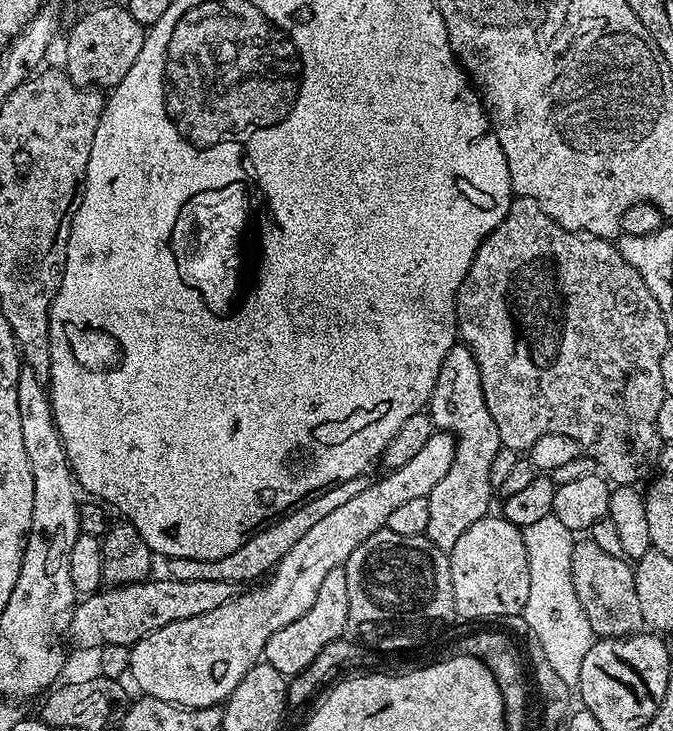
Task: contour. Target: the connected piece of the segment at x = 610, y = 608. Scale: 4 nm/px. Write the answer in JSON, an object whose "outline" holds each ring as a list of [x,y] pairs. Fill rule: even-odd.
{"outline":[[[584,538],[581,544],[580,541],[573,543],[570,570],[574,582],[574,594],[578,594],[578,602],[590,622],[593,637],[630,636],[641,631],[644,619],[642,609],[638,607],[638,593],[634,590],[634,568],[624,556],[606,554],[602,546],[598,546],[590,538]]]}

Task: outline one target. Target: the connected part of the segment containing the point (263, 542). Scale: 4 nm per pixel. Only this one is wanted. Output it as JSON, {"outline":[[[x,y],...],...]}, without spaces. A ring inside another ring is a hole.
{"outline":[[[363,475],[355,476],[346,482],[334,485],[333,488],[328,488],[319,496],[314,496],[305,504],[301,504],[293,512],[279,517],[273,524],[267,524],[261,532],[255,532],[246,543],[238,546],[238,550],[234,550],[234,554],[226,554],[226,558],[218,558],[217,560],[171,558],[167,561],[167,575],[174,580],[213,580],[214,582],[230,582],[237,586],[259,581],[256,579],[259,576],[261,578],[267,577],[276,565],[282,562],[282,558],[286,558],[286,554],[290,554],[290,550],[319,520],[328,517],[336,507],[342,506],[350,498],[362,494],[362,490],[366,490],[368,483],[370,483],[369,477]]]}

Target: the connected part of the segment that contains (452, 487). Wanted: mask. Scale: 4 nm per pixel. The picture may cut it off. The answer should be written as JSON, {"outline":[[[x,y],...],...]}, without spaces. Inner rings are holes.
{"outline":[[[458,342],[442,358],[442,366],[438,370],[438,382],[434,382],[434,390],[428,399],[426,409],[432,418],[433,425],[456,437],[456,453],[454,463],[442,482],[434,486],[428,495],[430,519],[424,535],[438,550],[451,553],[454,542],[486,515],[489,515],[494,489],[490,482],[490,466],[494,463],[494,454],[500,449],[498,426],[486,406],[486,398],[482,390],[482,378],[478,370],[478,362],[467,344]]]}

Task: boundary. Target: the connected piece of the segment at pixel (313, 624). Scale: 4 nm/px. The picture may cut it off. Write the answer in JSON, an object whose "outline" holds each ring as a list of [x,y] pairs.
{"outline":[[[342,566],[330,570],[330,574],[326,574],[326,582],[322,582],[318,590],[318,598],[314,598],[314,606],[310,606],[302,618],[294,618],[290,626],[270,634],[264,647],[263,663],[274,666],[278,674],[286,678],[299,677],[300,672],[306,670],[306,666],[310,666],[310,662],[314,662],[314,658],[326,650],[326,646],[330,646],[330,642],[341,639],[347,633],[344,631],[350,628],[349,591],[346,586],[346,570]]]}

